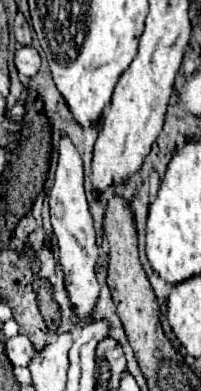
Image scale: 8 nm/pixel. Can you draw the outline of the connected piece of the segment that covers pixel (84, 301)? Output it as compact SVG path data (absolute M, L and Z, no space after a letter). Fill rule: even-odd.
M67 135L59 137L59 159L57 159L55 183L49 195L49 207L51 207L53 235L59 243L61 269L65 273L65 289L67 289L69 301L75 305L77 315L87 317L99 295L99 285L95 279L97 245L95 245L93 219L91 219L89 205L85 199L85 189L83 189L83 161Z

